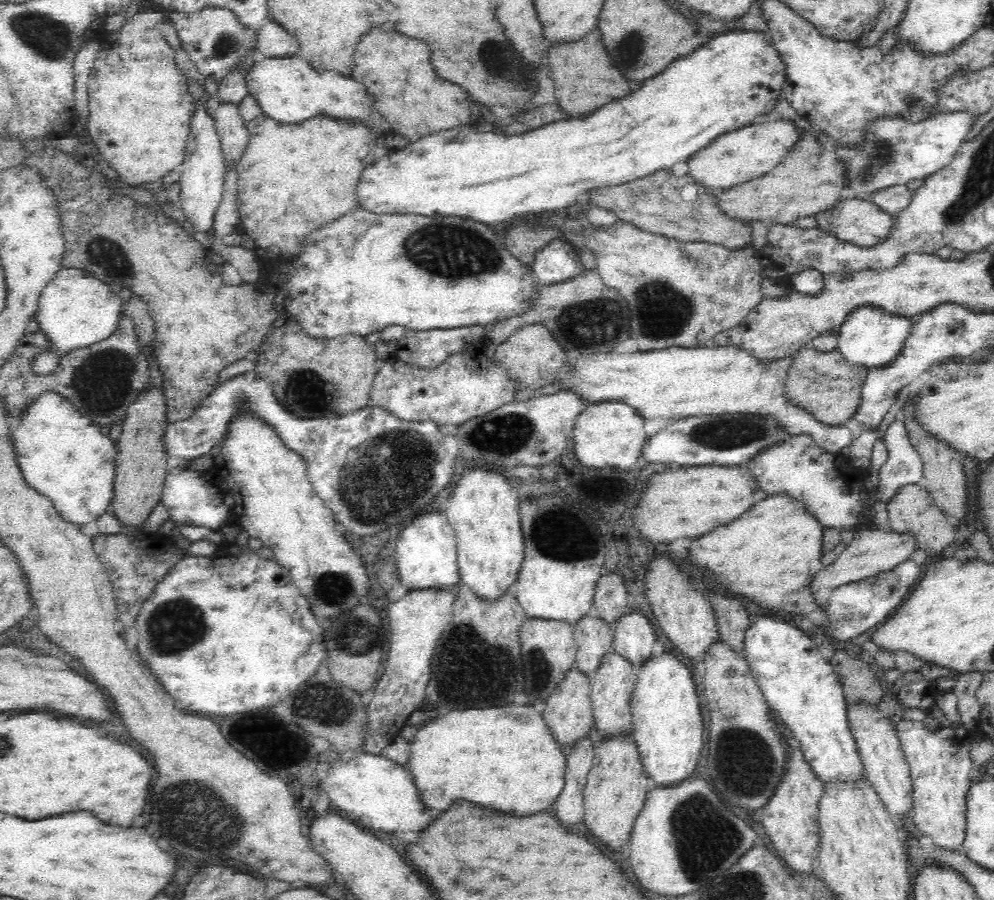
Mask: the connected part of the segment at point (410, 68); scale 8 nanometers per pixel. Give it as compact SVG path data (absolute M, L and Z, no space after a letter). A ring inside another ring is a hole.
M385 22L362 36L350 74L355 80L362 80L367 90L370 88L370 96L374 96L372 101L378 100L378 111L386 118L389 131L400 133L412 142L441 130L468 124L470 110L466 90L458 84L436 78L428 60L430 52L424 48L426 44L396 34L392 26L392 22Z

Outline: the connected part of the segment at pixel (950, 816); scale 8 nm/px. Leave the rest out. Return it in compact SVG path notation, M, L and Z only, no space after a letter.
M903 719L894 726L912 776L915 826L940 848L950 852L962 849L966 840L966 794L972 786L968 730L939 727L929 732L923 728L923 721Z

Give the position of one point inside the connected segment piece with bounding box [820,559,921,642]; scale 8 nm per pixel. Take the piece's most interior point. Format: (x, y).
(851, 609)

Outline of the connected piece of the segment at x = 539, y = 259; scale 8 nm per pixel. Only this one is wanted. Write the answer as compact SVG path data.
M559 238L552 239L550 244L546 244L540 252L536 252L532 268L540 284L544 285L564 283L584 270L578 258L578 251L572 250L568 243Z

